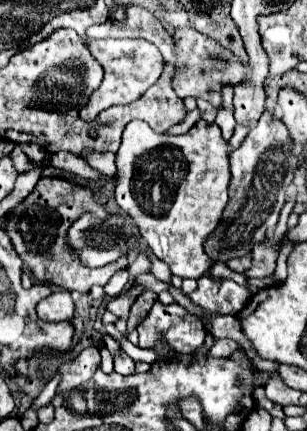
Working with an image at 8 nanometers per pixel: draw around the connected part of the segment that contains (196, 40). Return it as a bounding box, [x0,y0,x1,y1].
[171,27,249,111]

